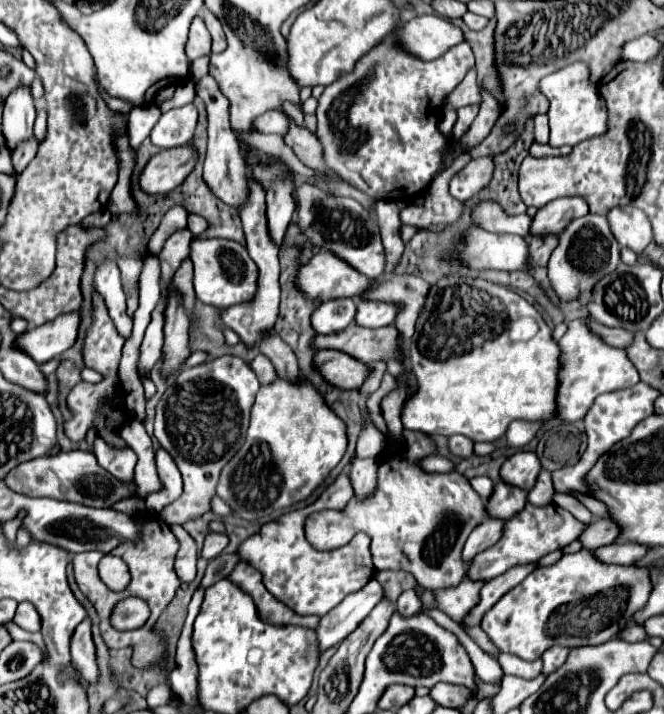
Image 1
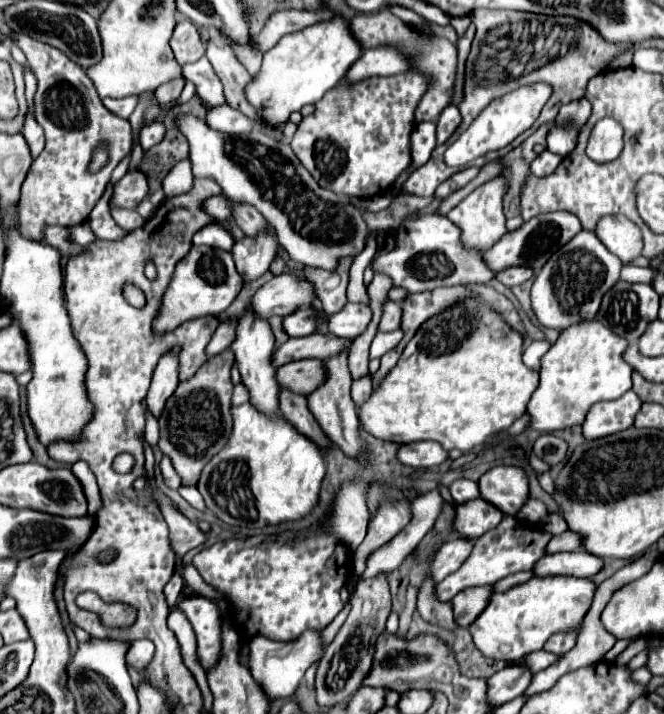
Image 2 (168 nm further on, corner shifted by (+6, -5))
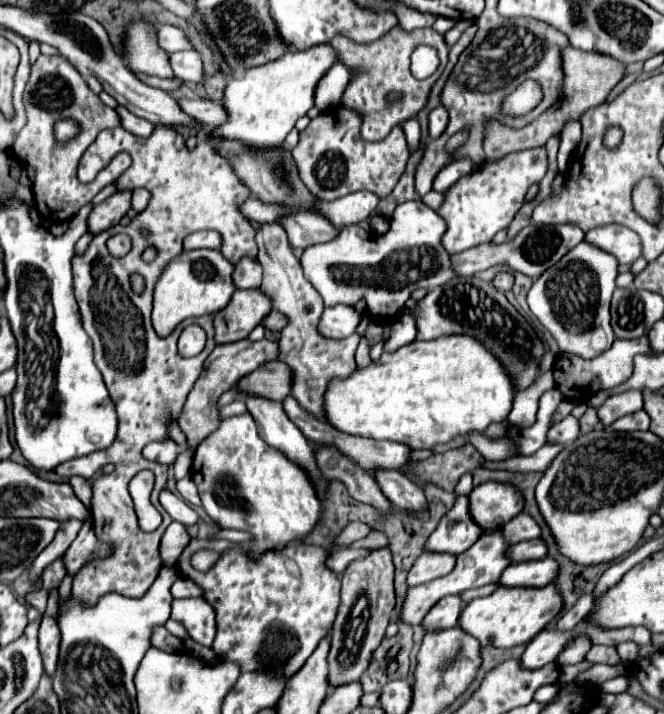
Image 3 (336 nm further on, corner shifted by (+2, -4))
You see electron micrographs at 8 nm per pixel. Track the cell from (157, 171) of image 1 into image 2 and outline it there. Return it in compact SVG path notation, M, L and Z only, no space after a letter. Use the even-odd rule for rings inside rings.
M143 170L127 172L115 186L111 204L119 208L137 208L137 204L149 196L149 176Z

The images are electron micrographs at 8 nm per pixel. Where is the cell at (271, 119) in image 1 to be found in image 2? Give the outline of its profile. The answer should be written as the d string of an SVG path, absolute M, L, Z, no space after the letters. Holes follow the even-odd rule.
M217 106L211 112L207 112L207 124L219 132L227 134L247 134L255 128L253 120L249 120L239 110L233 110L231 106Z

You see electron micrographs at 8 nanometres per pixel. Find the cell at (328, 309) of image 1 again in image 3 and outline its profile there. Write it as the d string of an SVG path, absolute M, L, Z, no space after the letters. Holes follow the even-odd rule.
M269 311L269 313L263 317L261 325L263 325L265 329L269 329L269 331L281 331L281 327L285 327L285 317L283 317L279 311Z

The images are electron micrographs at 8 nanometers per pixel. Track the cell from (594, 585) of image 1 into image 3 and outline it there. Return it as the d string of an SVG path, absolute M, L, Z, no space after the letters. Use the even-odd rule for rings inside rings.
M551 585L545 587L499 587L489 597L473 599L465 605L459 615L459 627L481 641L481 645L493 647L515 647L521 643L529 643L539 631L547 627L547 623L561 611L561 595Z

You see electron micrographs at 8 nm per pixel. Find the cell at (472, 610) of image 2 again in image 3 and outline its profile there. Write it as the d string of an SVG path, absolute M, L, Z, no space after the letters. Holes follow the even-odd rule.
M449 595L445 599L439 599L429 609L429 613L423 617L423 621L421 621L423 631L425 633L435 633L439 629L451 629L453 625L457 625L457 619L461 615L461 609L463 609L463 603L455 595Z

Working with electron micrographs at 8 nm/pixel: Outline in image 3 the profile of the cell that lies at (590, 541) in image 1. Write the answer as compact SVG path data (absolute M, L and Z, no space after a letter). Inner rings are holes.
M533 539L533 541L523 541L523 543L517 543L517 545L511 545L505 555L511 559L511 563L521 563L521 561L535 561L535 559L541 559L545 557L547 549L545 549L545 543L541 539Z

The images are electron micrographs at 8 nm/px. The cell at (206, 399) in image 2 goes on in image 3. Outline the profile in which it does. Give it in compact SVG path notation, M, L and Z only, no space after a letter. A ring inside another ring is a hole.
M241 339L237 343L215 345L211 355L205 359L201 377L195 381L193 389L187 395L187 401L185 401L181 419L179 419L179 427L185 433L191 449L195 449L207 435L211 435L217 429L217 425L219 425L219 411L217 411L219 395L233 389L237 379L255 371L257 365L261 365L265 361L275 361L275 359L277 359L277 343L269 341L269 339L261 339L255 343L249 339Z

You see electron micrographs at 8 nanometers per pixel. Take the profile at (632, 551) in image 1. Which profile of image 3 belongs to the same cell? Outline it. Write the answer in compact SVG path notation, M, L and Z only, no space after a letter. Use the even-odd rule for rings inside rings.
M545 557L537 561L513 563L501 573L497 583L503 587L545 587L555 577L557 577L557 563Z

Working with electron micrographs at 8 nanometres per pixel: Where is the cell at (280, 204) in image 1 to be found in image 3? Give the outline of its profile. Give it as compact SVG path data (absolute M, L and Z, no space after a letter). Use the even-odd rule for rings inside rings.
M243 257L233 271L233 285L237 289L255 289L261 285L261 265L257 259Z

